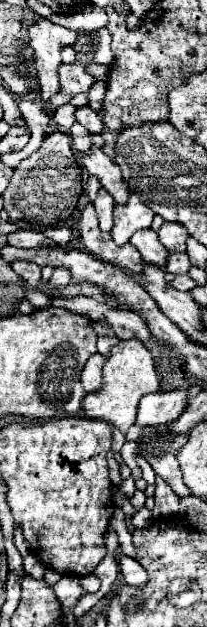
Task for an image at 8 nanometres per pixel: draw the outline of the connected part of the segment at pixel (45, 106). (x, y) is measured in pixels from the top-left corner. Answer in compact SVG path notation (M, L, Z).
M38 17L36 25L32 25L28 31L30 31L30 47L34 49L34 69L36 69L38 91L42 97L42 111L54 115L56 107L50 105L50 99L60 91L60 79L58 79L58 69L62 65L60 51L76 41L76 33L48 21L46 17Z

